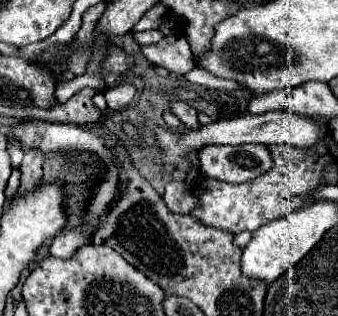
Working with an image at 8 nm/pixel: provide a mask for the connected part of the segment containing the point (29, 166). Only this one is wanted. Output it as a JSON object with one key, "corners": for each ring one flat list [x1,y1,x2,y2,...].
{"corners":[[38,149,24,153,24,161,20,165,20,173,22,173,20,189,18,189,20,195,32,193,32,189,38,185,38,181,42,177,42,161,44,161,44,157]]}

